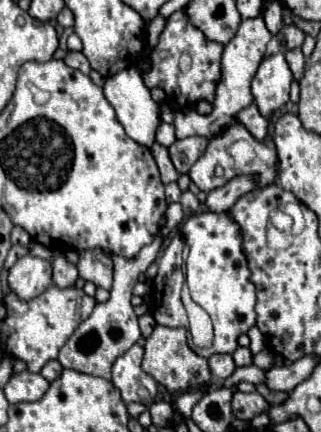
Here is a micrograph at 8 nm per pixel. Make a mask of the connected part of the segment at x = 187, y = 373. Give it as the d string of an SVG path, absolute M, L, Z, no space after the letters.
M156 325L154 333L146 339L144 345L146 353L144 353L144 361L142 361L142 369L152 375L158 383L162 383L168 391L188 391L188 389L196 389L200 385L206 385L210 381L210 369L208 369L208 361L206 357L196 355L188 343L186 343L186 329L184 327L164 327L164 325Z

